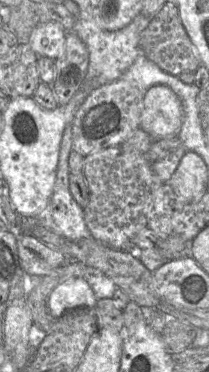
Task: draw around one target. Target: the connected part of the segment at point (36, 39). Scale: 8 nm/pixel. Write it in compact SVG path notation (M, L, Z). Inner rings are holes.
M45 22L37 26L31 33L29 45L37 56L56 60L65 48L67 32L57 22Z

